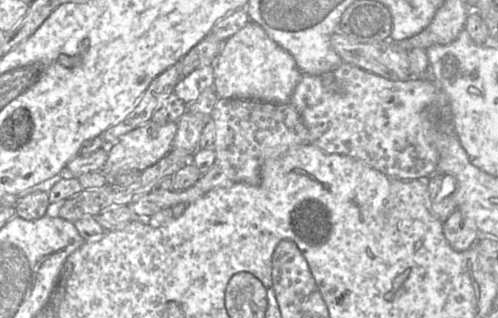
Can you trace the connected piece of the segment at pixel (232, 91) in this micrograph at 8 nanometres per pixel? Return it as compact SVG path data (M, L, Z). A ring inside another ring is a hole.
M249 22L235 35L226 40L214 59L213 88L219 98L247 99L285 104L301 80L299 70L292 55L277 45L261 26Z

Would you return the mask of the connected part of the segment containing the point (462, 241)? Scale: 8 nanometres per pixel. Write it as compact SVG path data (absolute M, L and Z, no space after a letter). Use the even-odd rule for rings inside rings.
M458 209L443 222L443 233L450 247L457 252L470 249L480 235L473 222L467 220Z

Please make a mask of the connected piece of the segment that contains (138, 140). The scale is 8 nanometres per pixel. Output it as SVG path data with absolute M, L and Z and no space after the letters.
M150 120L138 126L111 147L100 171L106 175L108 183L121 173L144 171L170 152L176 132L176 122L157 124Z

